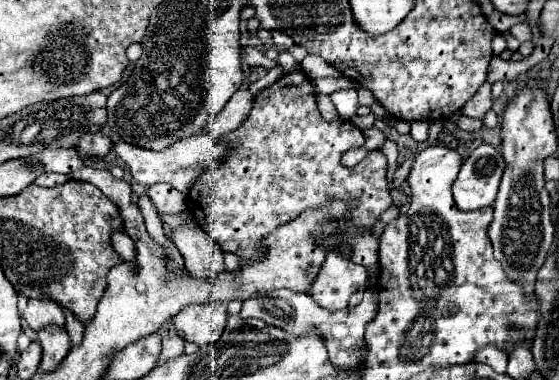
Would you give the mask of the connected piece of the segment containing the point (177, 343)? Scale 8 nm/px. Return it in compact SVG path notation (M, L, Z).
M169 319L167 323L163 323L163 327L159 329L159 335L163 339L163 349L161 349L161 355L159 355L161 361L167 361L167 359L177 357L177 355L183 355L185 341L177 333L177 329L173 325L173 319Z

